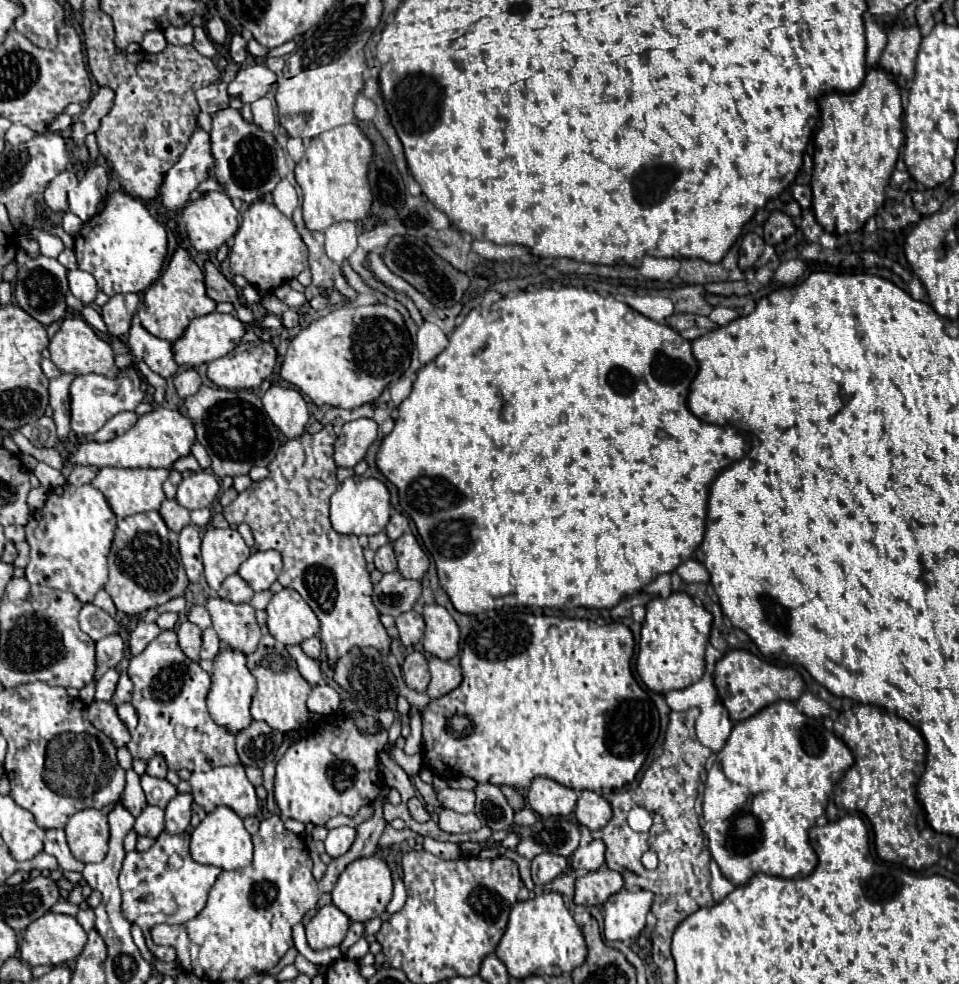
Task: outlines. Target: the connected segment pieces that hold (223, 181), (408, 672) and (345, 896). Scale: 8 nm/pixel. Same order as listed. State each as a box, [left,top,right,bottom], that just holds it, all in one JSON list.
[[211,108,281,204],[403,652,429,692],[331,858,393,922]]

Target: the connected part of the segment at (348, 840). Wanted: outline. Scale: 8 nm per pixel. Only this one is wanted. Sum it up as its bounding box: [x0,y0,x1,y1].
[325,826,355,858]

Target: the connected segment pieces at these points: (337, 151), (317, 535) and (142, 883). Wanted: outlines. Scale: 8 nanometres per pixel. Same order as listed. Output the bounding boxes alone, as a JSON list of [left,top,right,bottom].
[[295,124,373,230],[223,426,391,666],[119,832,221,962]]

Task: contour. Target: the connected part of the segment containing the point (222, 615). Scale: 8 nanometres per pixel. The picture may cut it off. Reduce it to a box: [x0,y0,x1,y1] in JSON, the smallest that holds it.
[207,598,261,654]

